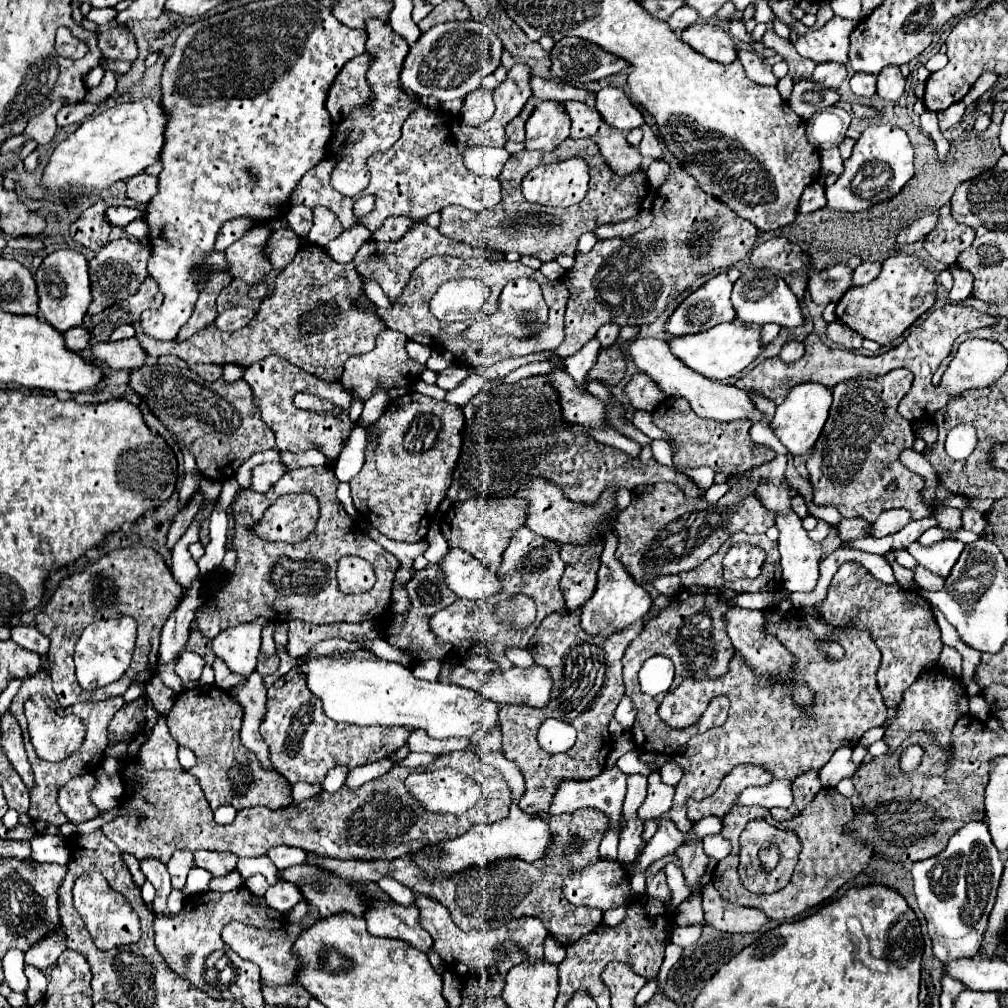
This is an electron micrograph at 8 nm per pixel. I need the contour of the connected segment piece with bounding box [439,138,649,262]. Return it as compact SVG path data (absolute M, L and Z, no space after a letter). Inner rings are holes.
M563 140L555 150L541 152L541 150L523 150L513 154L499 174L501 182L501 202L493 208L483 208L481 212L471 212L461 206L447 206L441 210L441 226L439 232L455 242L465 242L473 248L487 248L493 252L519 252L539 258L541 262L555 260L559 254L575 256L575 246L581 234L593 232L601 224L621 222L637 216L639 206L647 194L647 174L641 170L633 176L619 176L605 164L597 144L593 140ZM565 158L583 158L589 166L589 192L583 202L569 206L569 208L545 208L531 204L519 194L519 184L523 176L541 164L551 164Z

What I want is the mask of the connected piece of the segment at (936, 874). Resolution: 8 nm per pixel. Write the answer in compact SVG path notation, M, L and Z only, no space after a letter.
M981 820L961 828L939 856L909 866L915 880L917 904L925 914L927 930L933 940L933 954L941 962L971 958L979 952L987 932L987 918L995 904L1003 864L1001 854L991 842L987 824Z

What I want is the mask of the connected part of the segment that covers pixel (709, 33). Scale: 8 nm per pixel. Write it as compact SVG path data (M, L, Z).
M697 22L683 32L683 42L687 42L699 54L707 58L729 64L737 60L737 46L733 38L717 24L711 22Z

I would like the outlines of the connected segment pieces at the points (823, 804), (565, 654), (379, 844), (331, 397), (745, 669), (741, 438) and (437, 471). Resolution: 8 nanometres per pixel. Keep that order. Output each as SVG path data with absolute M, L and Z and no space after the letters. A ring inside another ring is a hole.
M824 788L815 796L815 800L809 802L809 806L797 814L795 818L791 818L789 822L775 822L773 816L769 814L767 808L761 806L737 806L733 808L725 818L723 818L723 838L727 838L733 846L731 854L721 860L715 868L715 878L717 882L713 882L713 886L719 890L719 894L729 900L729 902L737 902L743 906L753 906L759 908L767 914L767 918L771 920L791 920L803 912L807 912L809 908L815 908L819 904L823 904L825 900L833 898L835 892L847 884L849 880L857 878L867 866L869 866L869 846L861 840L851 838L845 832L847 822L853 820L853 808L851 808L851 800L841 796L835 788ZM755 818L763 818L767 824L777 828L789 828L795 830L795 834L799 836L801 842L801 854L799 854L799 862L795 866L795 874L791 876L789 884L781 890L781 896L759 896L759 894L745 894L745 888L739 880L737 874L737 864L739 864L739 834L743 832L745 824L749 820Z
M581 610L577 612L553 612L549 614L533 638L529 640L529 652L539 666L545 666L553 678L553 692L549 704L545 708L527 708L507 704L499 710L499 722L503 732L503 754L507 760L513 760L525 776L525 792L519 800L519 808L527 814L549 814L549 804L553 800L553 792L557 792L557 784L565 780L589 780L591 776L599 776L609 748L613 746L611 734L607 730L609 720L617 704L621 702L623 688L623 664L621 658L635 640L643 622L633 622L623 632L613 636L589 636L581 628ZM547 718L561 718L575 726L577 744L565 754L547 754L537 744L537 730Z
M473 754L473 760L477 760L477 768L473 768L469 776L473 776L475 782L481 782L481 786L487 786L487 790L481 790L479 802L461 815L426 812L403 784L413 768L393 766L387 774L365 782L355 790L343 786L333 794L321 792L283 810L269 810L263 806L239 810L235 820L227 826L221 826L213 820L213 812L203 798L203 790L197 784L197 778L187 770L151 772L141 768L141 764L129 764L123 774L125 794L121 798L125 814L117 814L109 824L105 824L103 834L111 842L119 844L123 852L135 856L139 862L145 858L155 858L167 864L177 848L189 848L193 852L227 850L241 858L253 858L263 856L269 848L281 844L297 846L305 852L311 850L323 858L393 860L415 854L417 850L425 848L427 843L437 844L439 840L461 836L477 822L495 822L509 814L511 788L501 772L485 764L477 754ZM131 778L135 778L141 786L129 794Z
M279 356L263 358L261 362L245 368L243 380L253 388L255 404L261 410L261 418L275 432L275 438L277 438L275 446L277 448L299 452L299 450L309 450L313 446L325 454L325 458L330 460L330 465L335 463L341 450L343 450L343 446L347 444L351 430L355 428L355 424L349 424L349 416L347 416L351 392L345 386L341 386L337 380L327 382L327 380L321 380L317 376L311 376L305 370L289 364L285 358L279 358ZM297 392L309 392L309 394L315 394L319 398L325 398L331 404L339 406L341 414L337 416L337 414L325 414L325 412L297 410L297 406L293 404L293 398Z
M771 608L765 612L764 617L767 632L774 635L795 656L795 660L797 660L795 668L793 668L795 678L805 682L809 686L809 690L813 692L813 706L811 706L811 710L797 706L789 686L781 684L775 676L757 676L753 672L753 668L749 668L749 664L745 664L745 660L739 656L739 652L735 652L735 656L731 660L731 670L725 676L721 676L717 680L709 680L709 682L693 682L689 678L679 688L669 690L659 706L659 716L665 722L669 722L671 726L695 724L697 718L701 718L701 714L709 706L709 702L719 694L725 694L731 700L731 710L729 710L727 722L719 728L711 728L705 734L693 736L693 740L687 742L683 756L675 758L675 762L683 770L683 778L677 784L677 792L675 792L673 806L669 810L669 818L675 822L675 826L681 832L687 832L693 826L693 822L687 818L685 802L689 798L703 800L703 798L711 796L717 790L717 786L721 784L723 776L729 774L737 764L761 764L761 766L769 768L769 772L773 772L775 778L797 778L809 770L821 770L837 748L841 748L843 744L855 746L867 730L881 726L887 718L887 706L883 704L883 698L881 698L881 692L879 692L877 680L875 680L879 662L881 662L881 652L867 630L857 630L853 624L843 624L839 634L817 638L807 628L805 616L801 614L799 608L791 608L789 612L779 612L775 608ZM817 640L833 640L833 642L841 644L845 650L845 656L839 662L829 660L825 656L825 652L821 652L815 646Z
M667 398L653 412L653 424L659 426L661 430L667 430L677 444L677 454L673 456L673 462L677 466L689 466L689 468L709 466L715 472L723 472L727 476L741 474L741 472L755 468L755 466L761 466L777 456L771 448L763 448L749 438L751 424L745 424L745 422L747 420L715 422L715 420L699 418L691 410L691 406L685 398Z
M409 392L389 404L385 414L377 420L377 426L381 430L377 450L367 456L367 462L363 464L361 472L349 482L355 508L371 522L373 528L399 542L419 542L427 536L431 516L437 512L441 500L445 498L445 488L449 488L451 484L451 474L457 464L463 440L463 422L465 418L459 406L433 400L417 392Z

